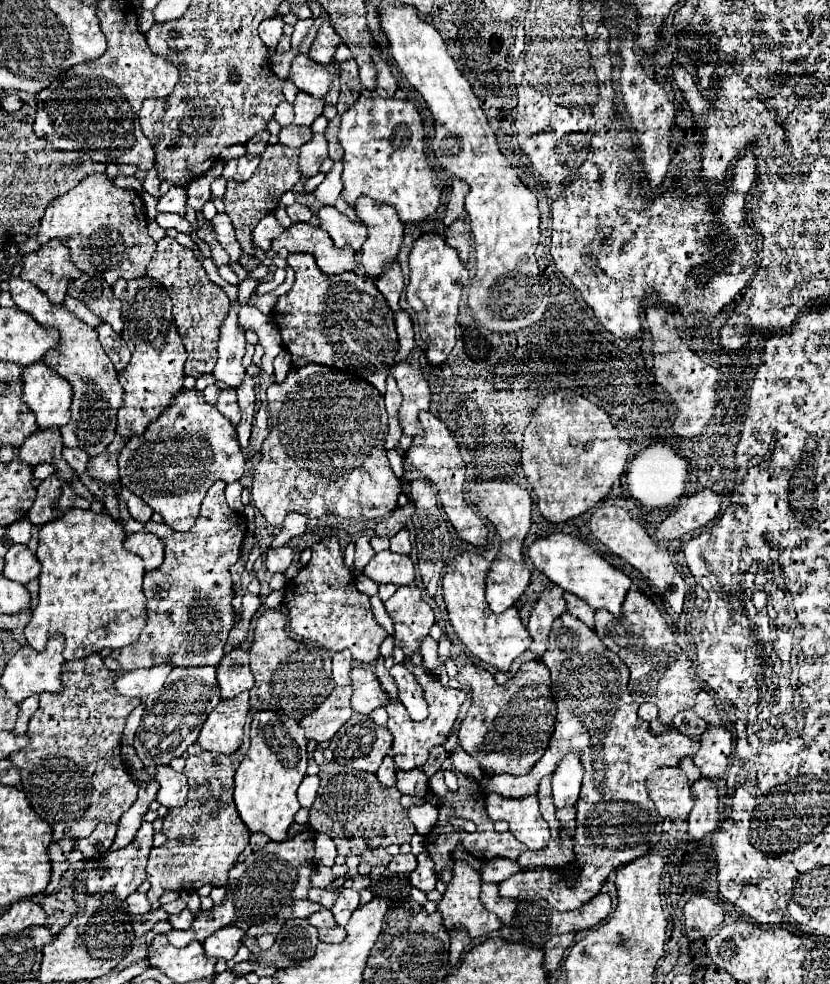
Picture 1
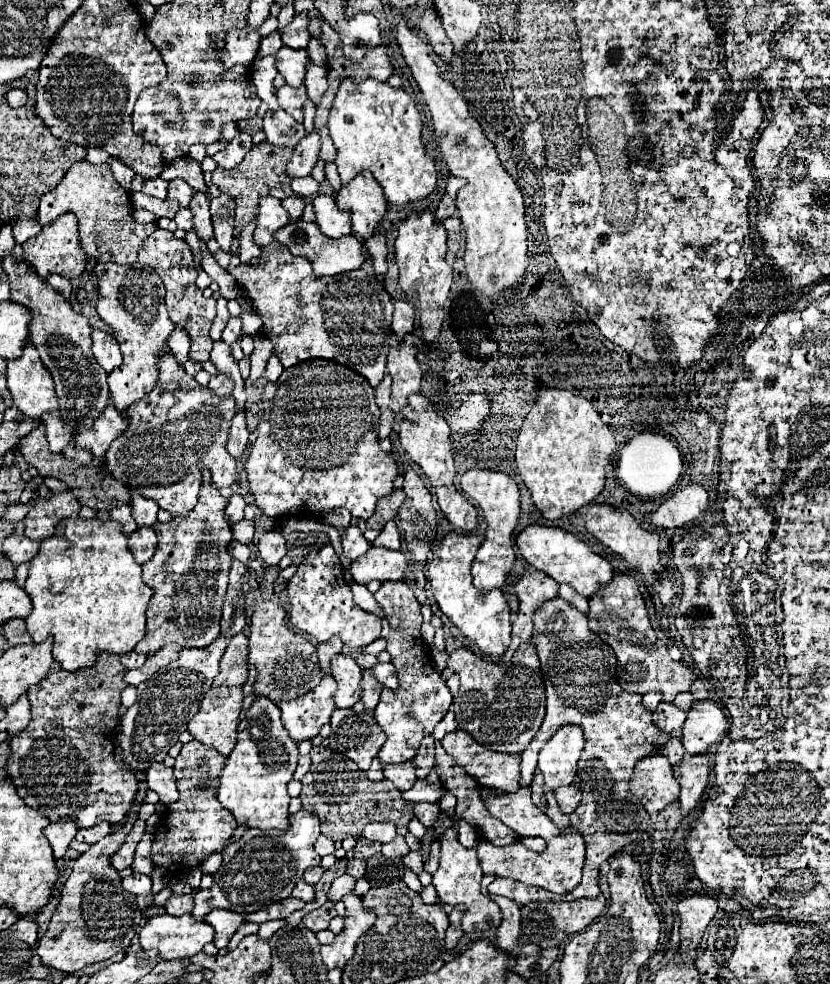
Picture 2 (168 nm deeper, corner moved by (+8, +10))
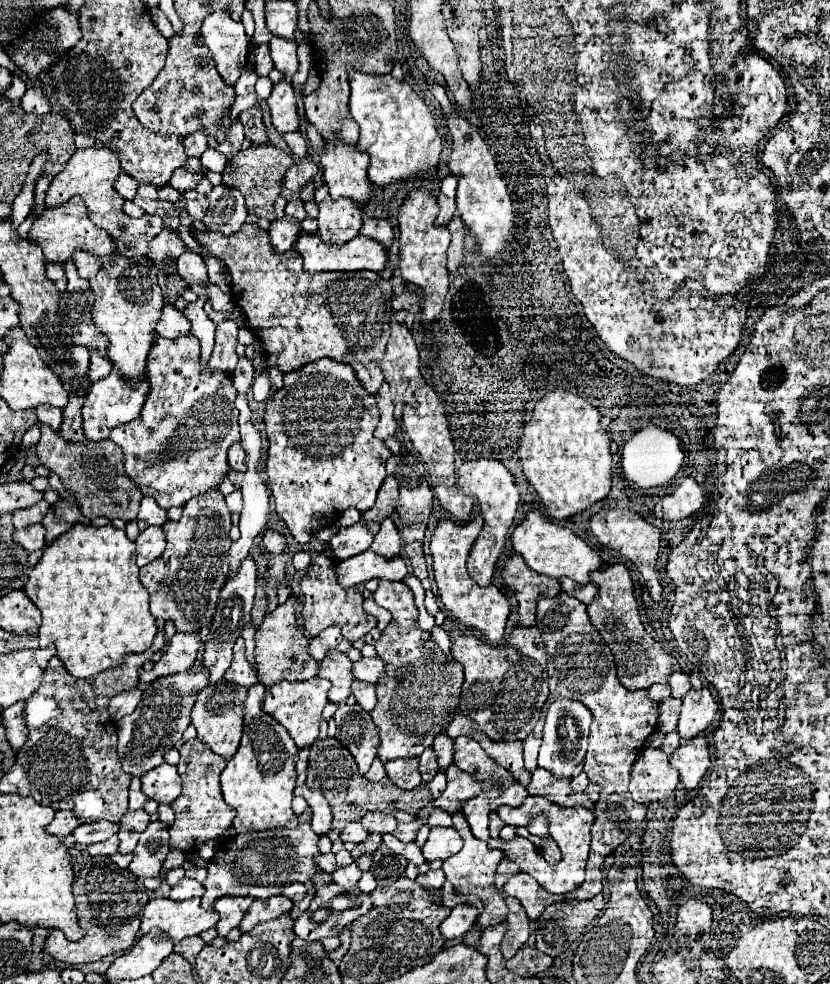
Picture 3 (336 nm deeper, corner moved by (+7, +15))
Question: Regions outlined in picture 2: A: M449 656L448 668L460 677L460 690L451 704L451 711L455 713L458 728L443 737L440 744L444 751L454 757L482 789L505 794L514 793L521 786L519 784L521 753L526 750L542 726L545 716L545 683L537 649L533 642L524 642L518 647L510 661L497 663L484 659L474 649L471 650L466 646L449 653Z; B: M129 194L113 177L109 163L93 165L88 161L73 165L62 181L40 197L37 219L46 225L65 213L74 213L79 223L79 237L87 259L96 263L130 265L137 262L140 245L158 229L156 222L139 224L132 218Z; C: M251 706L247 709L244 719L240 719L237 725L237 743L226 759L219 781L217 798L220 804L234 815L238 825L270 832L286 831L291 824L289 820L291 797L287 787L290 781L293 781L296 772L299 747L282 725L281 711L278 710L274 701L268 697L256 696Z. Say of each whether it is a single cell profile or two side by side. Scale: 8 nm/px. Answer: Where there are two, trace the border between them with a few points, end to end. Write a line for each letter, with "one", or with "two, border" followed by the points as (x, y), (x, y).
A: two, border (458, 728), (464, 729), (475, 740), (490, 750), (520, 754)
B: one
C: one

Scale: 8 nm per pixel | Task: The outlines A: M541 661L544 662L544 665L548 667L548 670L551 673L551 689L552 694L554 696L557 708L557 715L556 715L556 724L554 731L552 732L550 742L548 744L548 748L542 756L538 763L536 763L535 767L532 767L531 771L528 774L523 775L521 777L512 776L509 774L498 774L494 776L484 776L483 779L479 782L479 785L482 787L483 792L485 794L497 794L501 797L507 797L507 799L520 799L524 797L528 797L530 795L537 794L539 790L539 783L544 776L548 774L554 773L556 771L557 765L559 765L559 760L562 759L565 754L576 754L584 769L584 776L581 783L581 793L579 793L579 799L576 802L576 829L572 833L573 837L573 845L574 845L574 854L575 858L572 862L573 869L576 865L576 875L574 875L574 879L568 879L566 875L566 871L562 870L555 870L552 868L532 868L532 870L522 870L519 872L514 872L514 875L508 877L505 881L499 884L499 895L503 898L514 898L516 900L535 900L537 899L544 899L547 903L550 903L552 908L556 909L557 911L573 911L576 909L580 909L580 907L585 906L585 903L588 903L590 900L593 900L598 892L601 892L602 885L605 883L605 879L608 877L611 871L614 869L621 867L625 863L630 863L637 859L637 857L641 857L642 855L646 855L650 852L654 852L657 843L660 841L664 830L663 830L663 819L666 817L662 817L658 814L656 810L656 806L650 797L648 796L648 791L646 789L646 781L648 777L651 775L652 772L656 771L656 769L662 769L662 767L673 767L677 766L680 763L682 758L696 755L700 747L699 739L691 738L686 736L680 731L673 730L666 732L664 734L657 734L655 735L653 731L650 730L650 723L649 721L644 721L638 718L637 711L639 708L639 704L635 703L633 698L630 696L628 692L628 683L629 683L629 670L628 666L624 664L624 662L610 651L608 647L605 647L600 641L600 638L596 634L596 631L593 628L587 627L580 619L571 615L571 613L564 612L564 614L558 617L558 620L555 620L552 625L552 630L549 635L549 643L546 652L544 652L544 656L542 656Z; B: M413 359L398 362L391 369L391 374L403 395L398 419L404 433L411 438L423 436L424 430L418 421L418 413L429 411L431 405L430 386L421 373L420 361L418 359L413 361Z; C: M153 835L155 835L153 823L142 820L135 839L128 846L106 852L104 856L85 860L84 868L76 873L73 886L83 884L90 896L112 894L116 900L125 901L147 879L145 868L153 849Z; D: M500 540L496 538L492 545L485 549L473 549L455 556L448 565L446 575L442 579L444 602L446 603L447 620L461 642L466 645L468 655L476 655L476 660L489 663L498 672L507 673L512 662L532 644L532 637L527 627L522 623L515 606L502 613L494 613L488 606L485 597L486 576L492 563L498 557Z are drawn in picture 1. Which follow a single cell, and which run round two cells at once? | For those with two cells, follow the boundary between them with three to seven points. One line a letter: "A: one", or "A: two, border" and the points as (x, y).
A: one
B: one
C: one
D: one

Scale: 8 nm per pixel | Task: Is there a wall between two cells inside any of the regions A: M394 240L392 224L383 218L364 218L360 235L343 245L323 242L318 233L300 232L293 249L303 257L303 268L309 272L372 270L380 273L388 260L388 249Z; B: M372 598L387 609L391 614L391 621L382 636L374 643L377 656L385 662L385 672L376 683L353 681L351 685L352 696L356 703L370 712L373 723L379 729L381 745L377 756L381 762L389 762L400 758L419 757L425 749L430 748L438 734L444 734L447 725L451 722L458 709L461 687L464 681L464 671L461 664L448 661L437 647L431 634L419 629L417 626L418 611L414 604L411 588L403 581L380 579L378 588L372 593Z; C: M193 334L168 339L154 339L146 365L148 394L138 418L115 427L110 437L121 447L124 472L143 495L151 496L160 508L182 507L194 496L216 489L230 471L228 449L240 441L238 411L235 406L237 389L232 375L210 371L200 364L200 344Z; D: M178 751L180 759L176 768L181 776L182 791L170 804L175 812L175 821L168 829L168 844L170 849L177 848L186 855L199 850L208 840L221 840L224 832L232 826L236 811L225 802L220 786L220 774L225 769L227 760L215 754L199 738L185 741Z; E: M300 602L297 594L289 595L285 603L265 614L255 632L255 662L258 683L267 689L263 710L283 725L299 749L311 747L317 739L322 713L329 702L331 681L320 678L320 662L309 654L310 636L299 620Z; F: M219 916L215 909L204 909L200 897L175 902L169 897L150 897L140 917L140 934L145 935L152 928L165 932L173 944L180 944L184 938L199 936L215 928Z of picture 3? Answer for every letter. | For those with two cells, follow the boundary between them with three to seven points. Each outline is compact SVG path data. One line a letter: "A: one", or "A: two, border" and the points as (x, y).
A: two, border (360, 235), (371, 237), (387, 249)
B: two, border (376, 683), (376, 703), (370, 712)
C: one
D: one
E: two, border (318, 675), (300, 681), (280, 681), (267, 689)
F: one

